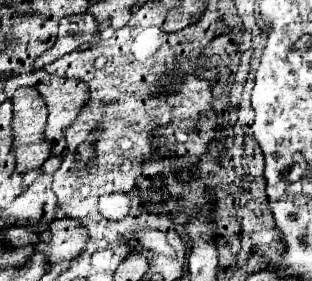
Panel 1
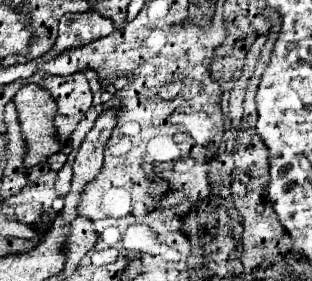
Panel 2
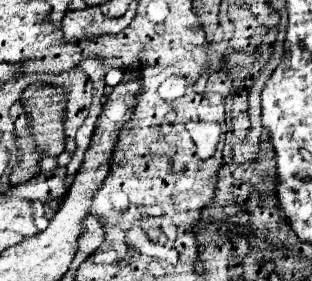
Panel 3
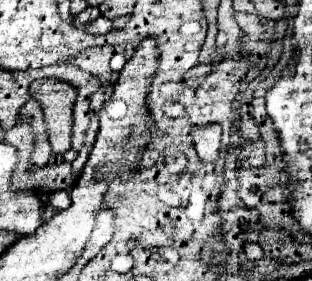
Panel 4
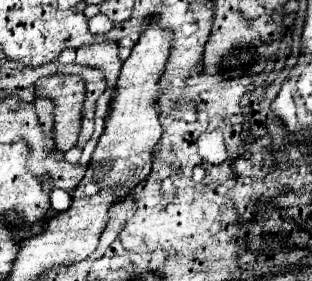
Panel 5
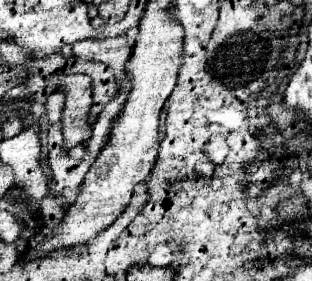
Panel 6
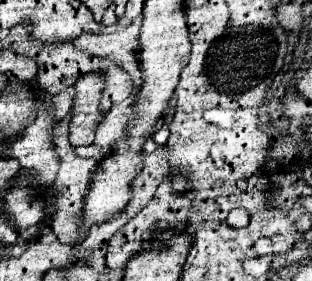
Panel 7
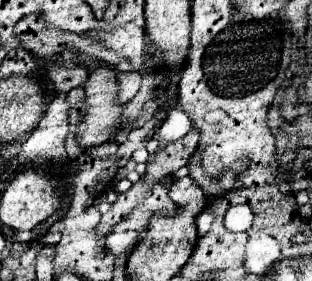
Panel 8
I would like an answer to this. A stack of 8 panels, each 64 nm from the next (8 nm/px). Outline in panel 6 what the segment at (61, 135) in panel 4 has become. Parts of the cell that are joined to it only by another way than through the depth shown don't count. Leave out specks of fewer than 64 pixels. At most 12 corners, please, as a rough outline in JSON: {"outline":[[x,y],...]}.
{"outline":[[64,76],[62,136],[70,150],[90,138],[92,84]]}

